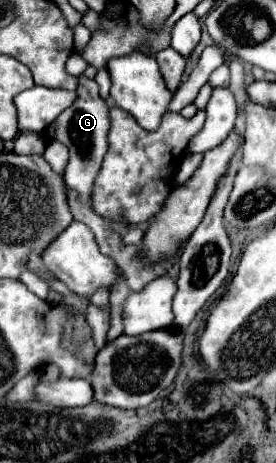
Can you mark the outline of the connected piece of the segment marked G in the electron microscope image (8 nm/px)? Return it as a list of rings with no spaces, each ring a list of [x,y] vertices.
[[[83,74],[79,76],[79,89],[77,89],[77,99],[75,103],[63,111],[57,119],[57,141],[61,141],[67,149],[69,149],[69,161],[65,167],[65,183],[67,187],[71,187],[73,191],[79,193],[79,201],[91,207],[91,191],[95,185],[95,179],[101,171],[101,163],[103,163],[103,155],[107,153],[109,147],[109,127],[111,127],[111,119],[109,119],[109,105],[107,101],[99,95],[97,85],[87,79]]]

